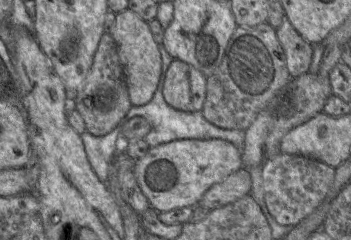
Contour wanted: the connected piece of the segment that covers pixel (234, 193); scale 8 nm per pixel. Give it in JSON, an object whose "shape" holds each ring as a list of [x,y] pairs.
{"shape":[[[242,167],[223,181],[211,186],[198,205],[209,210],[223,207],[249,195],[251,186],[249,169]]]}

